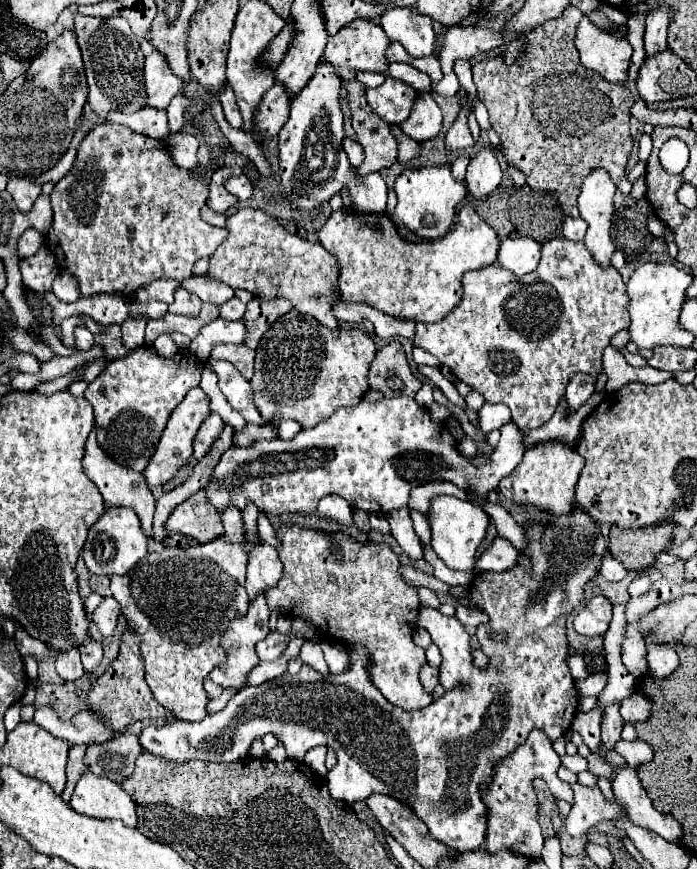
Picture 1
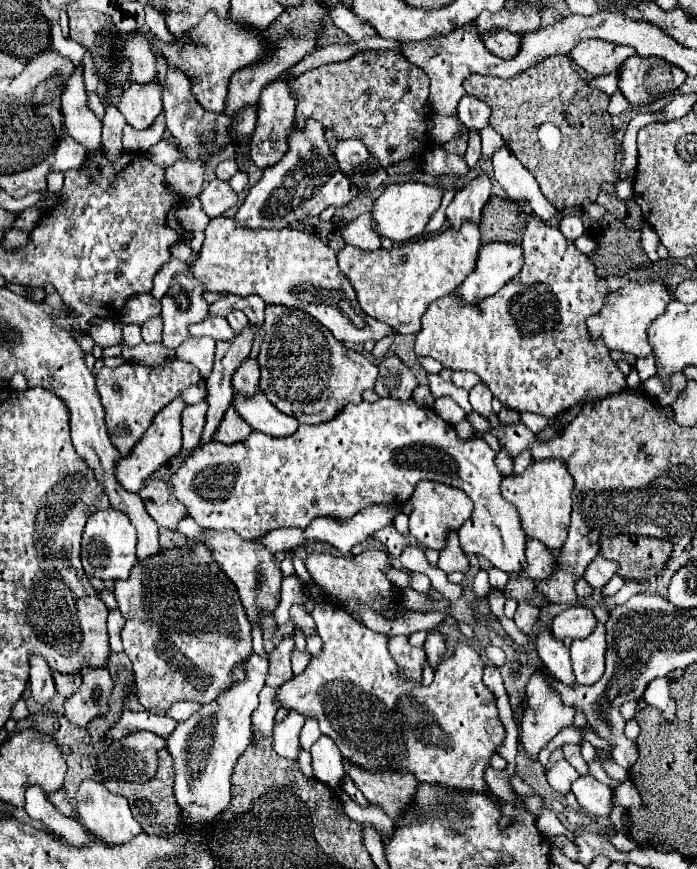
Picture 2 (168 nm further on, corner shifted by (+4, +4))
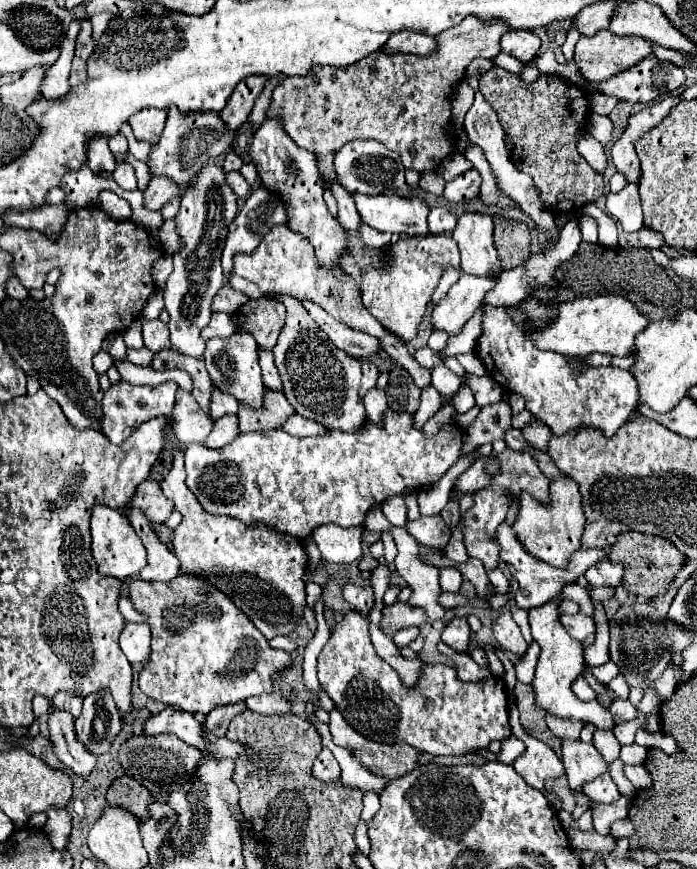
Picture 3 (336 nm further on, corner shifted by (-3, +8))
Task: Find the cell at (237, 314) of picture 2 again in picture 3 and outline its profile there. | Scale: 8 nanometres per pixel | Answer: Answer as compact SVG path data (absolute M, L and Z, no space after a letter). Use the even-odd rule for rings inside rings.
M236 332L234 336L228 336L228 338L207 340L204 362L214 384L218 384L222 390L230 392L238 402L244 402L250 408L262 406L264 382L262 382L262 374L258 366L258 352L254 344L254 336L250 336L250 332Z

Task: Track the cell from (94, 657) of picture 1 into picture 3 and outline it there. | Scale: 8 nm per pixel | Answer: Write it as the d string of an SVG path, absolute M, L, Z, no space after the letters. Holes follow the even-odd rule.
M98 692L84 698L82 714L76 718L76 734L88 752L104 754L122 724L122 714L118 712L114 698L108 692Z

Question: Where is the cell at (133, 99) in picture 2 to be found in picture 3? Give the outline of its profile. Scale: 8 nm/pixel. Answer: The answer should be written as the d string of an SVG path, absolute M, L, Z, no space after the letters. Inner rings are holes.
M144 108L144 110L138 110L134 116L130 116L128 122L132 126L136 140L146 140L150 144L156 144L166 124L166 110Z

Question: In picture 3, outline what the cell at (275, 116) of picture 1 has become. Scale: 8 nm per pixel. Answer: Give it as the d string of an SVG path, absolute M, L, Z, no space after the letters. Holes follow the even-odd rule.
M154 176L148 184L148 192L144 194L144 204L150 210L160 210L164 202L178 196L182 192L182 186L174 184L168 176Z

